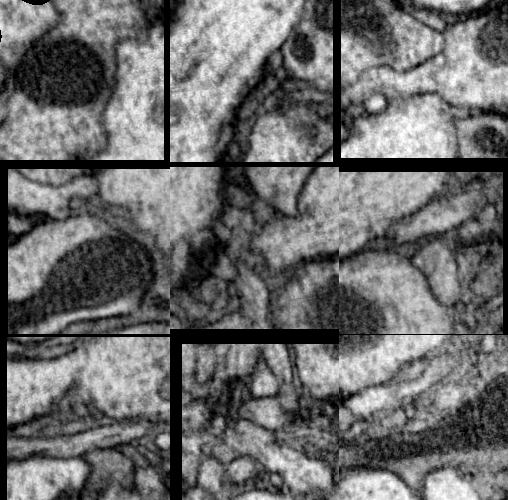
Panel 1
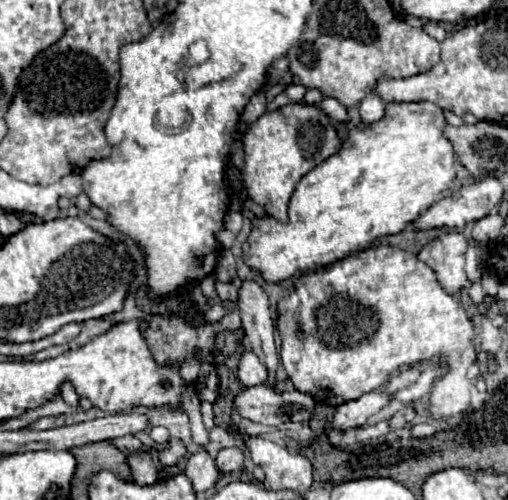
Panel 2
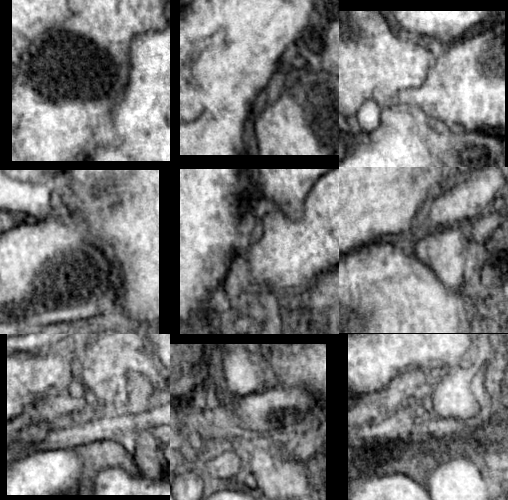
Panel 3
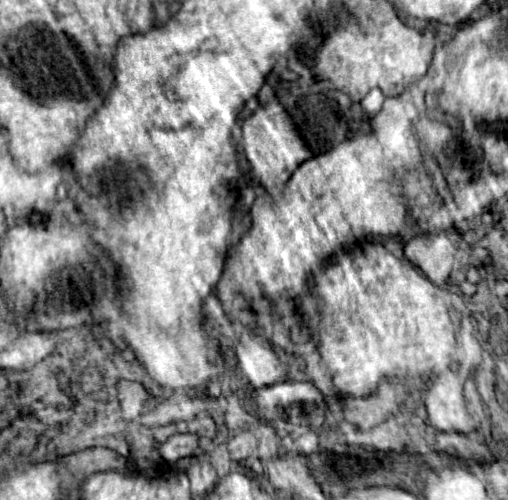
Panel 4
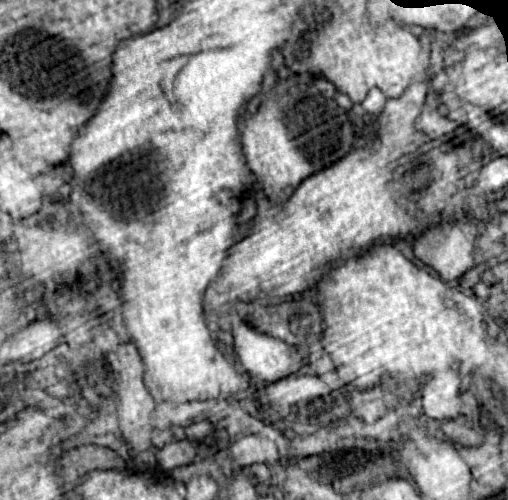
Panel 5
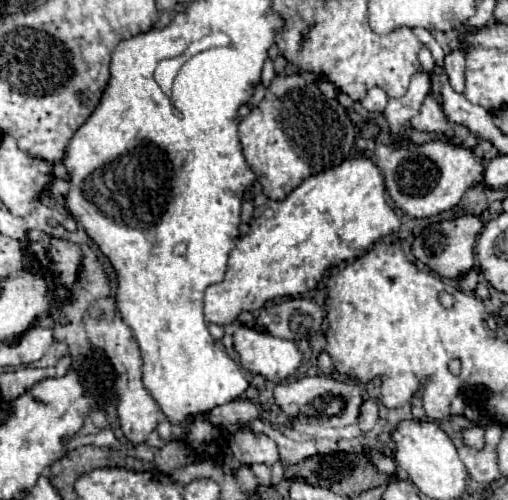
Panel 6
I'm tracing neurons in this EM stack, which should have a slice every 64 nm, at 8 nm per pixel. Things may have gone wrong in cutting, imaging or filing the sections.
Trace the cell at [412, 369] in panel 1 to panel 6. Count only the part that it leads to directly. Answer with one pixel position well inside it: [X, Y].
[369, 415]

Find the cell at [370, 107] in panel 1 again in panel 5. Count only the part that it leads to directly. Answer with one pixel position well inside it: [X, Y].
[375, 102]

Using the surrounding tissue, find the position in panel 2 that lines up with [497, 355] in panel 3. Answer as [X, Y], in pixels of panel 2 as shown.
[488, 355]

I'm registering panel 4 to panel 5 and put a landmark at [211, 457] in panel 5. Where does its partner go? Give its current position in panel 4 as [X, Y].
[212, 449]

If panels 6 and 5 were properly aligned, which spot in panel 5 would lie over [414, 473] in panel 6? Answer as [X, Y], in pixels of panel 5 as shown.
[414, 473]

